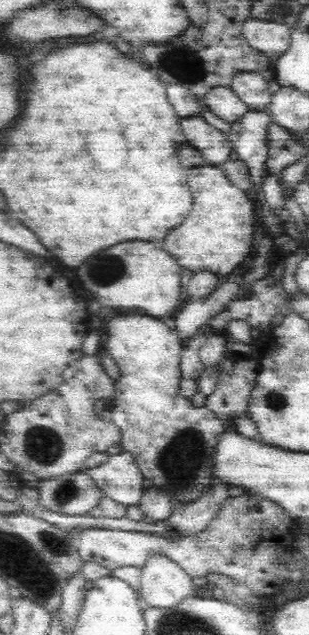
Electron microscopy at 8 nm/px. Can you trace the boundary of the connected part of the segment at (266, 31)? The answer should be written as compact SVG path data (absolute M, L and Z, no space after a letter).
M247 17L242 24L243 35L249 45L270 55L285 51L290 45L290 26L257 17Z

